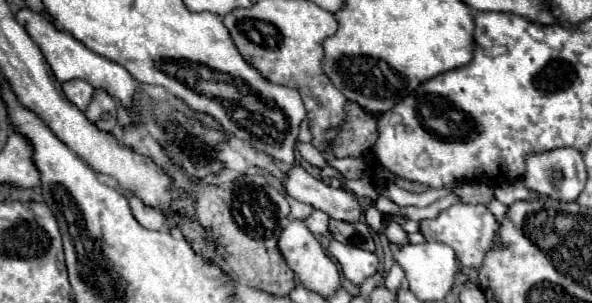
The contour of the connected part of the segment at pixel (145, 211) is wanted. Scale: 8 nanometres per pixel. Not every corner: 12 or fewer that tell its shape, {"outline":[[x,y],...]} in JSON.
{"outline":[[130,198],[134,218],[148,230],[164,228],[164,214]]}

